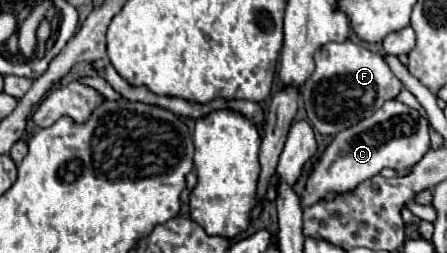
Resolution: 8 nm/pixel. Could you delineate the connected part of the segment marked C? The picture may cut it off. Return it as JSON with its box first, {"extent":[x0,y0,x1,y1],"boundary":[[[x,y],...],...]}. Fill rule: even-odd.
{"extent":[301,100,429,208],"boundary":[[[399,100],[385,102],[371,118],[361,120],[359,124],[339,132],[323,150],[321,158],[315,162],[303,194],[301,194],[301,208],[309,208],[323,200],[329,192],[349,192],[353,186],[379,174],[383,168],[405,170],[417,164],[423,154],[429,150],[429,132],[427,120],[421,118],[413,108],[405,106]]]}

